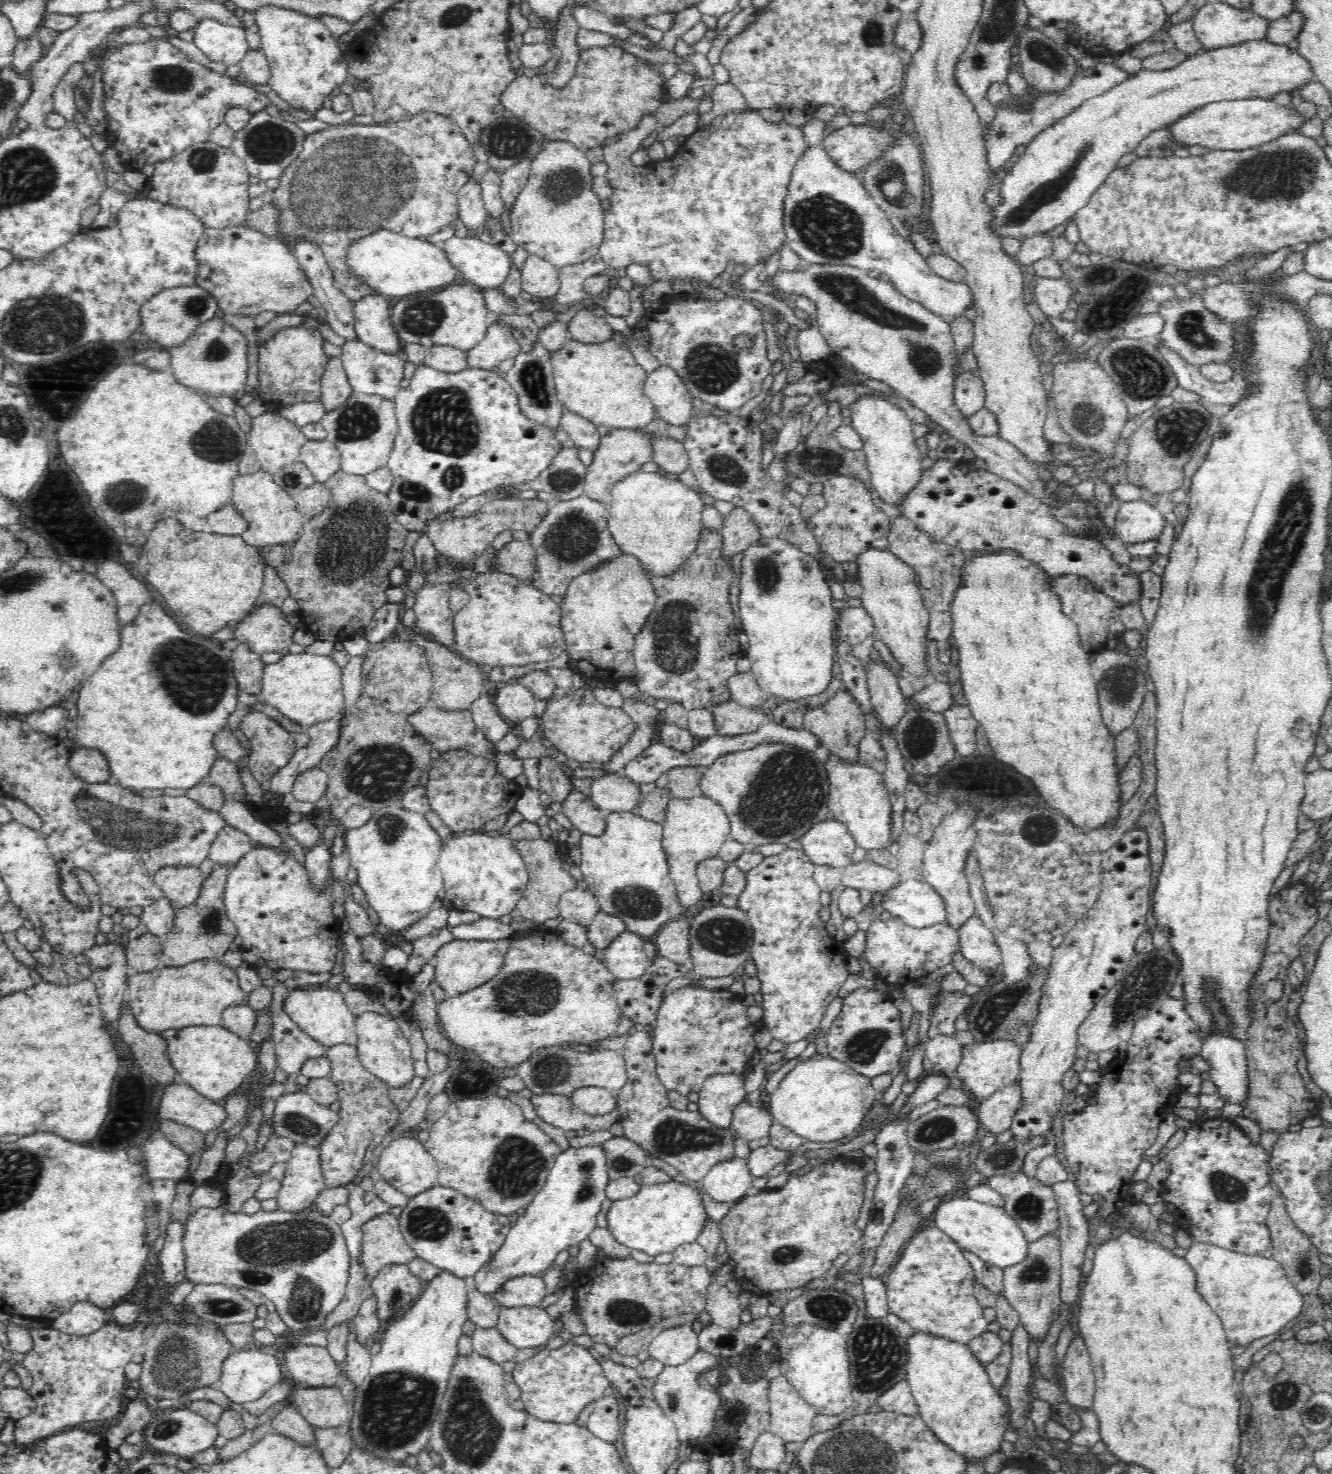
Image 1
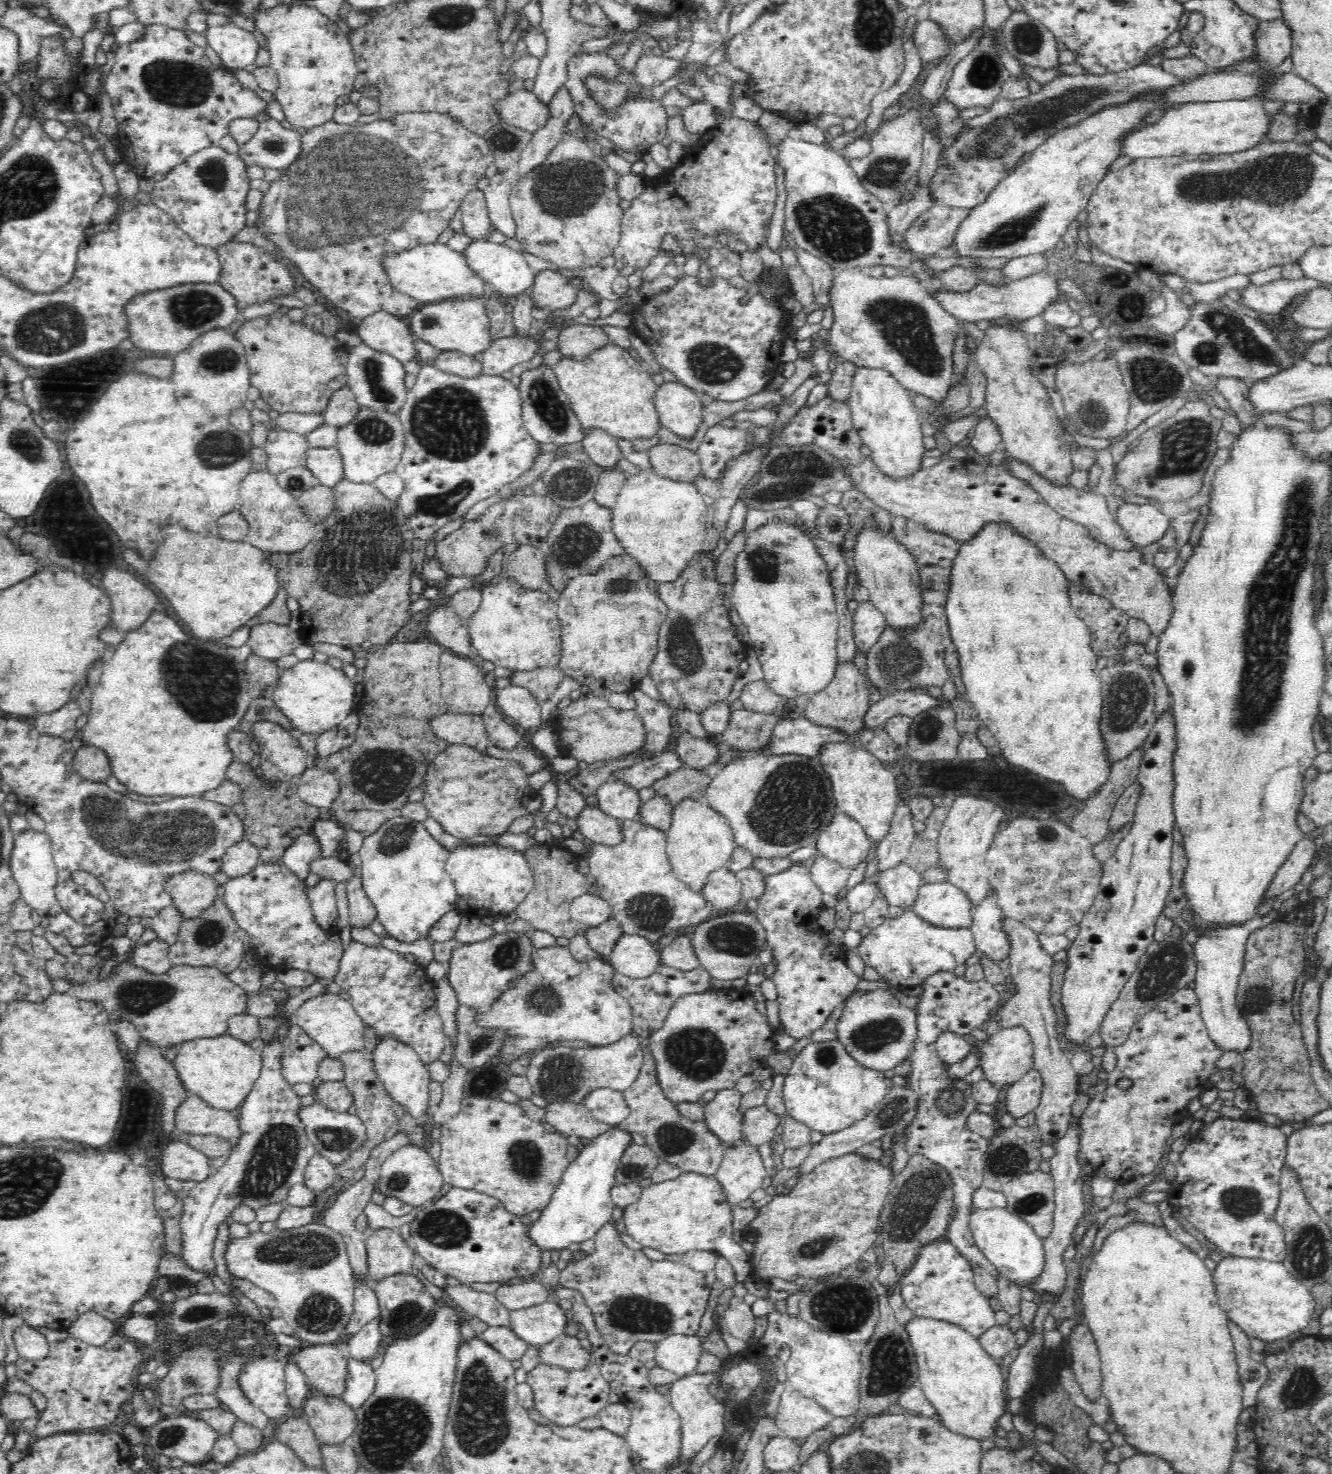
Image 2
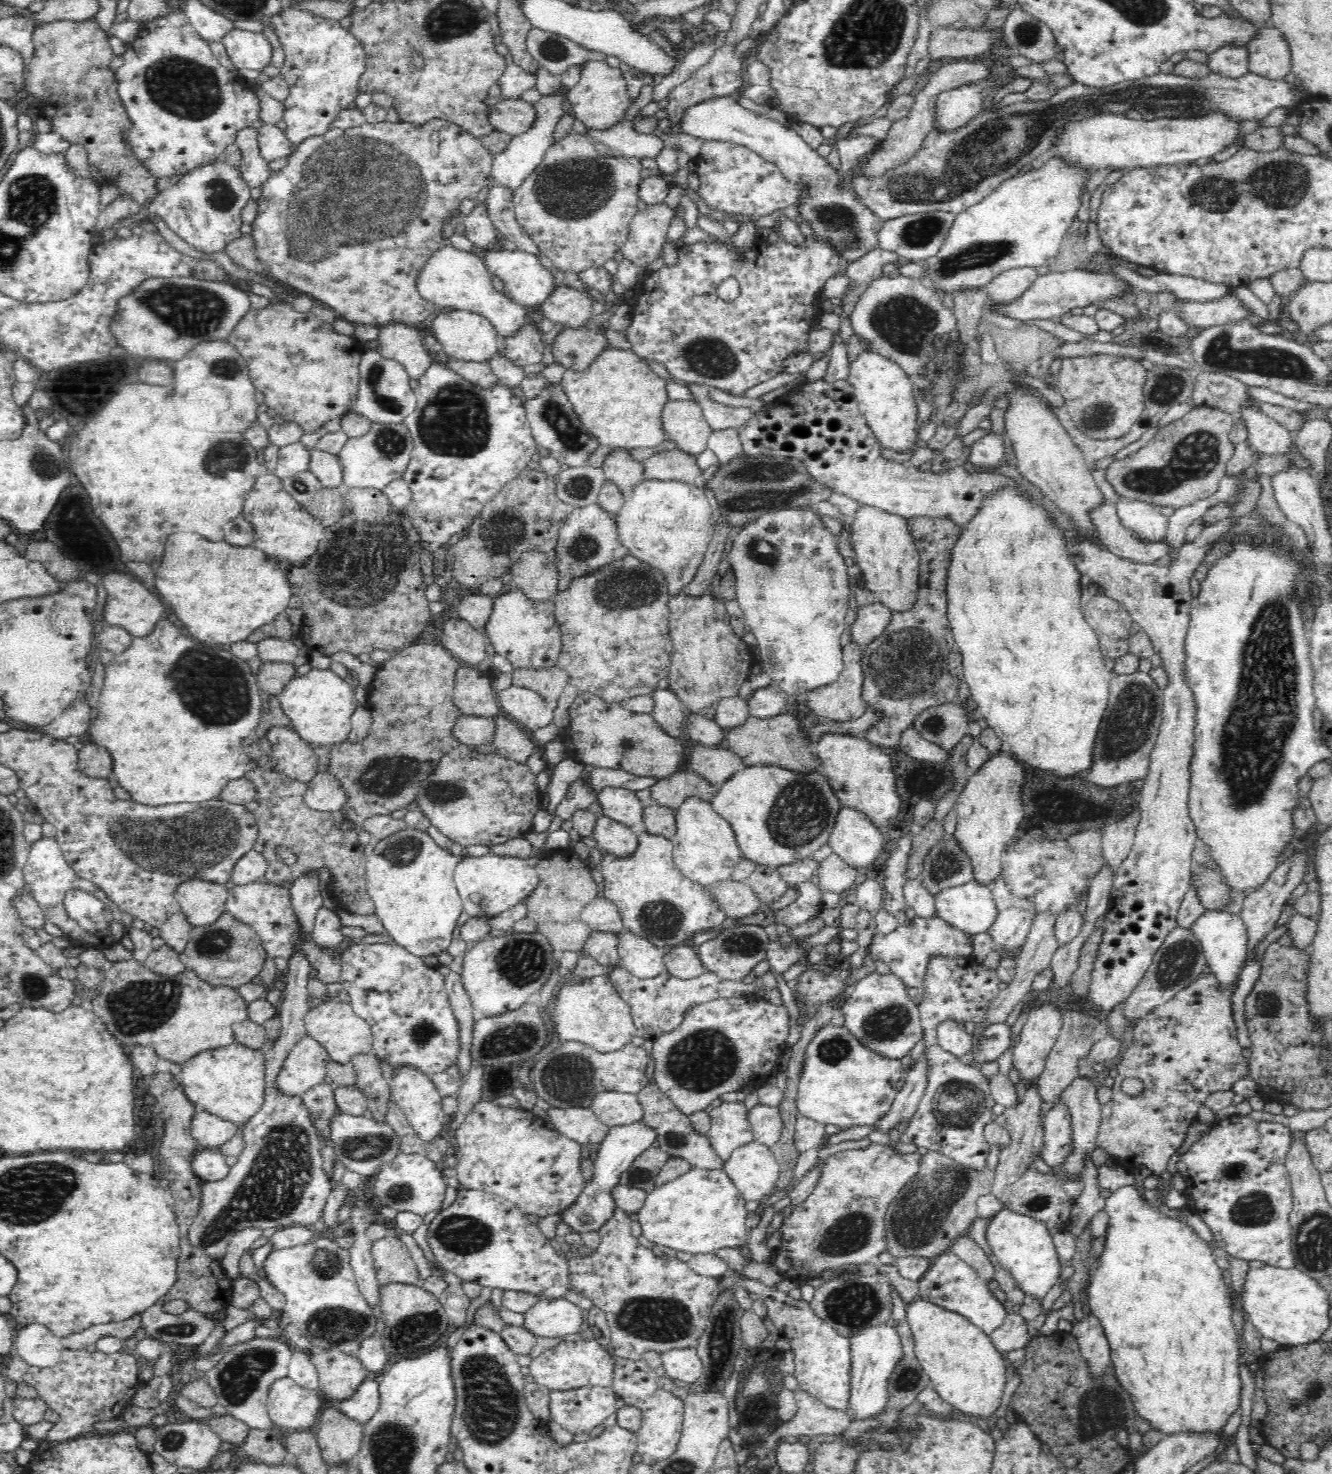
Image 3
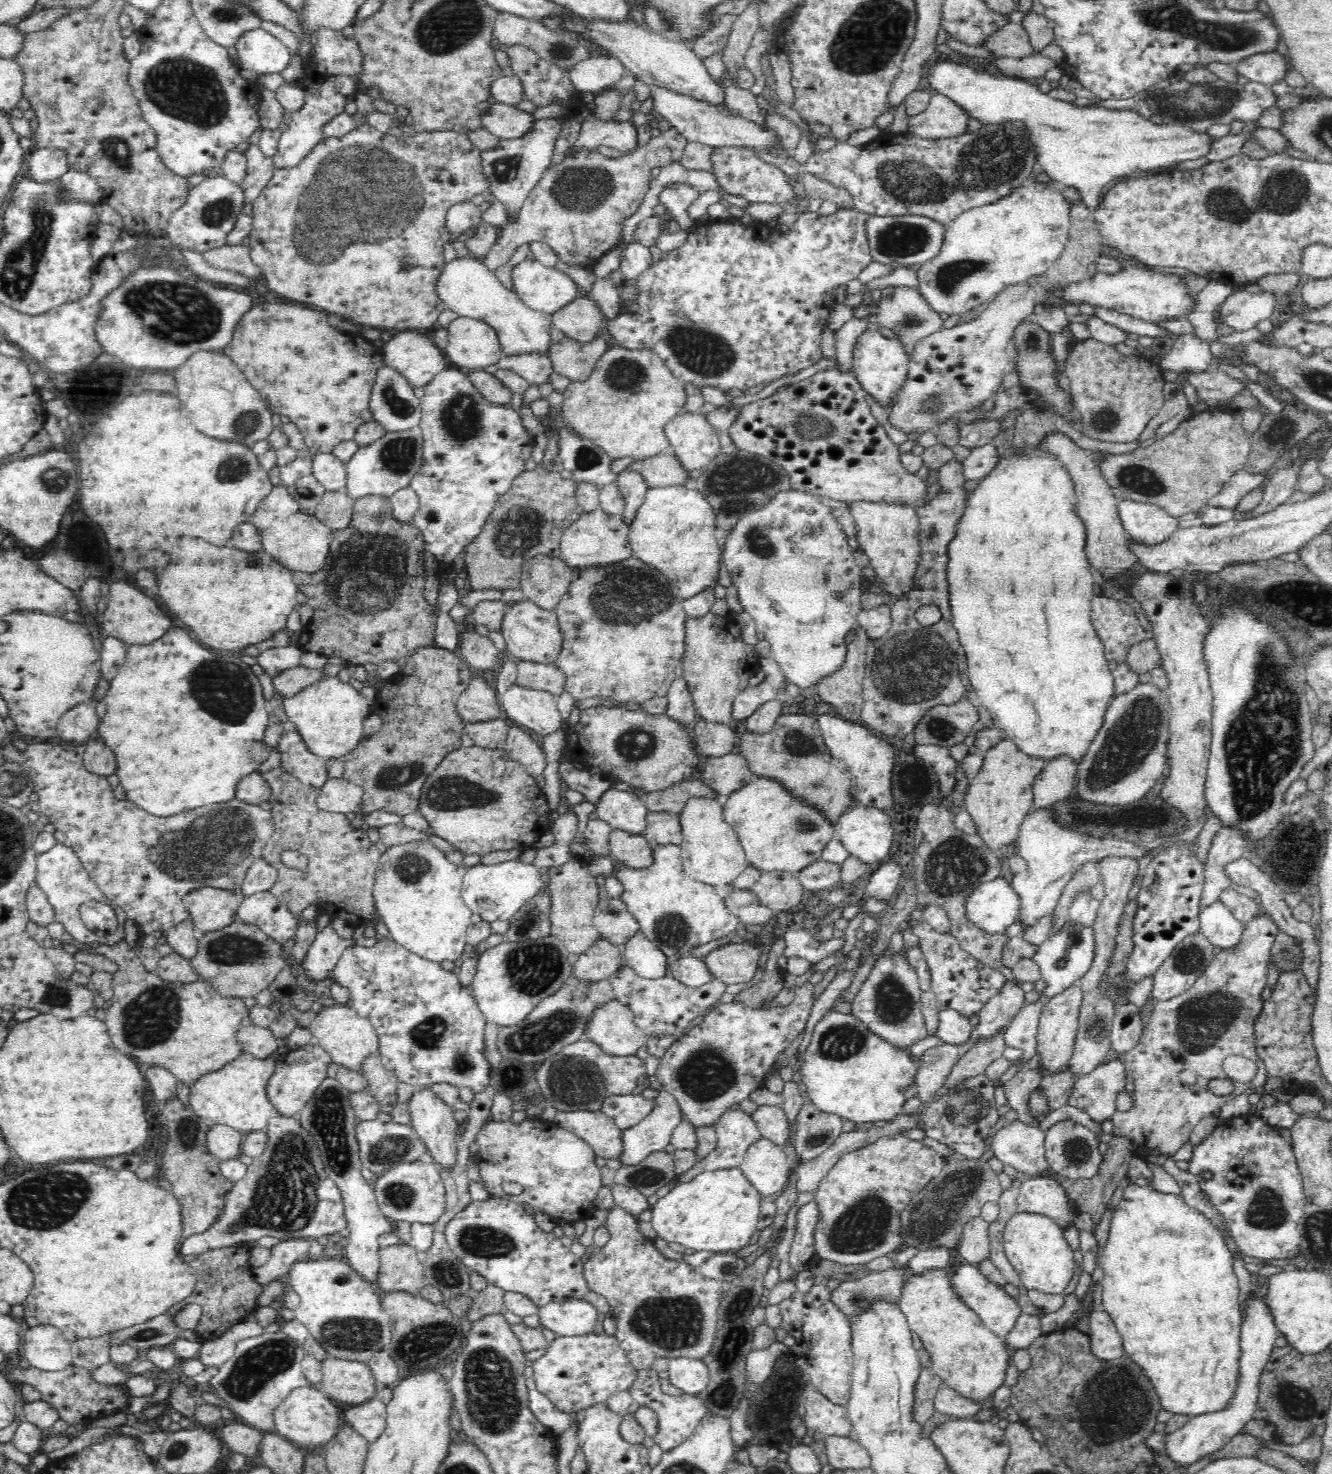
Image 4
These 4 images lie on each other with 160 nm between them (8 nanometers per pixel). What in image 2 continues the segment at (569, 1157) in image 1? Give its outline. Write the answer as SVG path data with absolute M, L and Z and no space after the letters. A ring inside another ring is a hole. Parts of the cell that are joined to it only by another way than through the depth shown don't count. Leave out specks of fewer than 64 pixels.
M615 1127L590 1140L588 1146L579 1147L578 1156L566 1166L560 1182L554 1186L548 1206L540 1210L536 1222L527 1226L526 1236L544 1254L546 1250L560 1252L570 1244L590 1240L610 1222L615 1209L610 1199L610 1190L616 1183L618 1164L632 1142L631 1134Z

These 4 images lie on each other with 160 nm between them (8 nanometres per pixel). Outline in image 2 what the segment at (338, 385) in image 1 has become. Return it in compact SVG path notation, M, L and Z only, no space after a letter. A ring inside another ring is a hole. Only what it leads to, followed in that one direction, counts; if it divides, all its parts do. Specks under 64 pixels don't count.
M343 384L330 393L330 402L324 409L323 417L328 425L338 427L352 420L359 407L350 385Z

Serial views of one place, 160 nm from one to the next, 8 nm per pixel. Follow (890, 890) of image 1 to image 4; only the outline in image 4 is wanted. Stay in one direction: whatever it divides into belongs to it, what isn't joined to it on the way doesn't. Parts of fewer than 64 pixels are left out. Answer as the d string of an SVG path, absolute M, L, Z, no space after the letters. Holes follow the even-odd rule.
M998 876L967 893L963 914L982 932L998 935L1015 922L1018 905L1018 895L1012 892L1006 879Z

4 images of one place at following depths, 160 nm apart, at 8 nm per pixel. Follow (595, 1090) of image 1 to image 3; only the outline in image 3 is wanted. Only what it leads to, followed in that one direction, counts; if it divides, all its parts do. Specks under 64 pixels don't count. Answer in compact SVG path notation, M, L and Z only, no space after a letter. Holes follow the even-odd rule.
M616 1091L596 1093L590 1107L598 1120L609 1127L639 1122L642 1116L642 1107L635 1094Z

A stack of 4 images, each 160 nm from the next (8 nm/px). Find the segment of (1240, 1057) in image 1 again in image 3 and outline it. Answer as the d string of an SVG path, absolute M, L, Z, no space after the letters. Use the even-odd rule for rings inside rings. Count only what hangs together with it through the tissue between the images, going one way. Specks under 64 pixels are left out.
M1206 909L1189 928L1202 947L1202 954L1209 974L1214 977L1219 992L1225 992L1239 981L1242 968L1247 960L1249 941L1247 928L1239 913Z

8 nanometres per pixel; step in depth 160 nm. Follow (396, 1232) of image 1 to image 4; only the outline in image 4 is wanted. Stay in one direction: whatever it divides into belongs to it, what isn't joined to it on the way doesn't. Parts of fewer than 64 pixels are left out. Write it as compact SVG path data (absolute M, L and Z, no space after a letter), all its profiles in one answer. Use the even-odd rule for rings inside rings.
M396 1243L379 1248L379 1276L377 1290L381 1294L388 1292L408 1292L414 1296L426 1286L423 1262L418 1259L418 1250L409 1243Z

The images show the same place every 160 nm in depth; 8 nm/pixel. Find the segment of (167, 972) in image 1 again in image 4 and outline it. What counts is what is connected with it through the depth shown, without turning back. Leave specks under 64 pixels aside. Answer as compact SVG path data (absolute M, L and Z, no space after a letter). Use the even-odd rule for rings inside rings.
M125 941L110 946L101 945L98 952L118 966L118 970L112 975L113 996L104 1007L106 1016L103 1023L112 1044L120 1052L138 1058L140 1064L163 1065L184 1084L190 1084L198 1075L218 1068L242 1052L237 1032L251 1022L249 1010L241 998L218 994L214 987L202 978L185 983L164 980L156 972L146 970L138 958L137 948L132 948Z

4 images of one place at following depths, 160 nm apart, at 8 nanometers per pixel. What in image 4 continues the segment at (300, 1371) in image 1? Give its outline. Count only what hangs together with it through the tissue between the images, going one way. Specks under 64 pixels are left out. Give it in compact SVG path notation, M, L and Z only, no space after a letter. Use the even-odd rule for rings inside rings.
M327 1356L320 1361L320 1366L323 1374L321 1391L330 1399L357 1405L376 1394L376 1391L379 1389L368 1362Z

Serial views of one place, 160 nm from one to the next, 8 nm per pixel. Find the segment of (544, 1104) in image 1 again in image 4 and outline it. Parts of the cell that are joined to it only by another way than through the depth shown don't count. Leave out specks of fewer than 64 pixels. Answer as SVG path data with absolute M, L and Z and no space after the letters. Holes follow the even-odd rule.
M601 1110L557 1111L554 1124L587 1142L596 1156L616 1159L622 1152L621 1130Z

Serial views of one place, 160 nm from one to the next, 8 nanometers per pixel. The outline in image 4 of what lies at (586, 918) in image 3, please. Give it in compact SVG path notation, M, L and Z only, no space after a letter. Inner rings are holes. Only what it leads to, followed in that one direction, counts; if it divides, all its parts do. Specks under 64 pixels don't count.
M619 898L600 901L591 921L602 938L618 946L623 946L639 930L638 923Z

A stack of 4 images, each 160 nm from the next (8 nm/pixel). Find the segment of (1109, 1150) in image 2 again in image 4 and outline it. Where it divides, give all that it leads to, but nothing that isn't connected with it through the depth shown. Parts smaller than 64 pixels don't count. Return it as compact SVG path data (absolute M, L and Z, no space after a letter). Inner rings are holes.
M1262 908L1260 912L1254 913L1243 923L1242 940L1234 951L1216 951L1206 970L1186 992L1152 1006L1139 1043L1121 1056L1125 1076L1134 1078L1130 1082L1132 1084L1132 1092L1130 1092L1132 1106L1124 1112L1114 1111L1109 1118L1112 1125L1112 1137L1120 1137L1120 1139L1130 1142L1130 1145L1134 1147L1135 1157L1144 1159L1152 1150L1156 1150L1164 1158L1172 1158L1185 1142L1188 1142L1192 1129L1202 1118L1210 1116L1213 1111L1220 1109L1228 1100L1236 1098L1248 1088L1256 1089L1265 1084L1268 1076L1262 1061L1256 1054L1253 1020L1258 1011L1261 1011L1262 990L1266 988L1271 949L1279 933L1279 926L1272 915ZM1230 1054L1239 1054L1253 1060L1257 1066L1256 1076L1246 1083L1232 1080L1232 1084L1234 1084L1232 1094L1214 1095L1208 1087L1208 1082L1216 1078L1224 1078L1224 1080L1228 1078L1222 1064Z

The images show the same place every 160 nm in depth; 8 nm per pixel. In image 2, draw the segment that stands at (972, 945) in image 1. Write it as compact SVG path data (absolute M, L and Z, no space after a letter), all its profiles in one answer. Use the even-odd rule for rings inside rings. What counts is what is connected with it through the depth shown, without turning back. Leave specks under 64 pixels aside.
M993 892L971 910L970 932L973 934L976 951L982 952L988 960L1000 962L1008 956L1010 943L1000 926L1001 908Z

